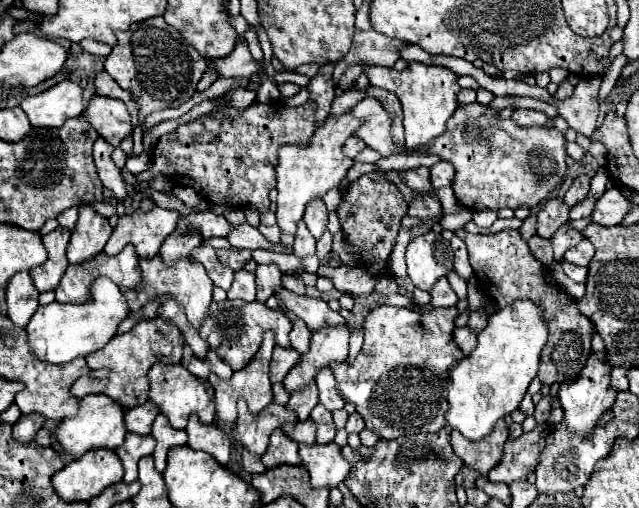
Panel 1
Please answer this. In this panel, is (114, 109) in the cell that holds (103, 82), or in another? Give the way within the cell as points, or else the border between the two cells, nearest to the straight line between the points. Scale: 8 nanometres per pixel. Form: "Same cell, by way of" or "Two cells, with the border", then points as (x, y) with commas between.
Two cells, with the border (96, 95), (123, 100), (124, 104), (126, 104), (126, 106), (128, 107), (128, 112), (130, 112), (130, 114), (132, 115), (133, 127)

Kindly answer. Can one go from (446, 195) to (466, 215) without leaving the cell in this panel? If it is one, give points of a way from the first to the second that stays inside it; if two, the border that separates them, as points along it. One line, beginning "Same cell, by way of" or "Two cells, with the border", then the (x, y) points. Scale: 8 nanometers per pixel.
Two cells, with the border (443, 215), (446, 216), (446, 214), (454, 214), (454, 212), (460, 212), (460, 210), (462, 210), (462, 208), (464, 207)

